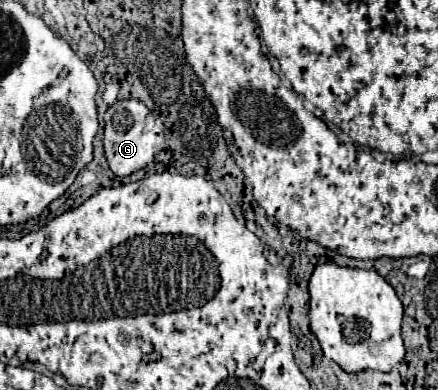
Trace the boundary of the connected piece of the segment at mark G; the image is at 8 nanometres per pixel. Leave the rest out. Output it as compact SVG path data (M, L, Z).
M118 100L104 114L104 152L110 170L116 176L130 176L148 166L154 156L164 150L164 124L152 118L150 110L140 100Z

